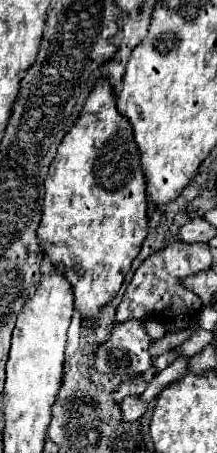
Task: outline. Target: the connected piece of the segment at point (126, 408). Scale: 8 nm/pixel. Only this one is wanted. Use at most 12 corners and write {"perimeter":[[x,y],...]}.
{"perimeter":[[139,397],[119,403],[121,421],[137,421],[147,405]]}

